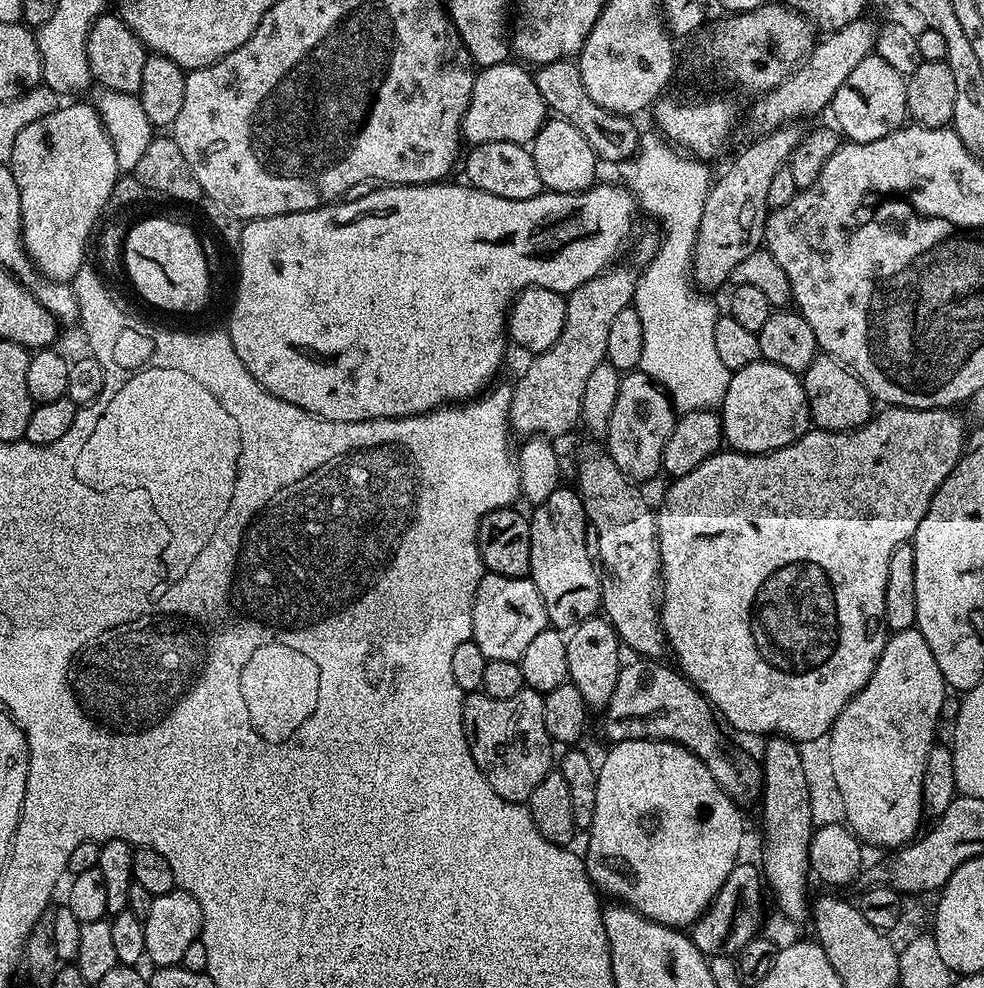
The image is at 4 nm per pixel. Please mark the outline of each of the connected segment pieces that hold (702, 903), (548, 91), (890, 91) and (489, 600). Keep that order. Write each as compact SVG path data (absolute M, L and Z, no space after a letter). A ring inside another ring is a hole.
M621 740L613 743L609 748L612 749L605 754L604 761L601 759L598 764L596 774L598 798L594 801L594 822L586 832L588 849L582 852L584 869L588 872L592 883L605 897L612 896L608 898L627 904L634 911L668 928L687 929L708 909L718 890L722 890L722 882L726 882L730 870L734 870L734 866L741 859L740 847L744 844L744 816L736 809L739 808L737 801L724 792L722 786L718 786L714 774L706 770L704 763L689 748L684 748L681 744L671 744L668 740Z
M559 60L541 64L535 69L534 75L538 94L542 94L545 104L559 119L570 122L570 126L574 126L574 130L578 130L582 138L586 138L586 142L590 142L597 158L601 161L619 162L633 156L638 147L638 131L632 125L635 123L629 117L602 110L602 106L598 106L598 102L594 102L590 94L586 94L586 86L582 86L579 63Z
M877 54L862 58L862 62L858 62L858 66L850 70L846 82L838 86L838 94L834 94L832 99L830 113L832 112L833 118L836 119L835 127L842 133L845 141L853 144L886 138L886 134L905 127L909 119L906 106L907 89L906 77L894 70L889 62Z
M488 572L480 579L472 607L472 639L488 661L519 661L526 646L546 627L549 627L546 606L530 578L506 578Z

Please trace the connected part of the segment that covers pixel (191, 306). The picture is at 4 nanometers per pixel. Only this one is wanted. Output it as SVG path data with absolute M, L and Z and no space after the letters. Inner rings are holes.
M164 216L137 219L132 224L124 242L123 271L146 303L168 312L198 311L207 302L208 287L212 284L200 236Z

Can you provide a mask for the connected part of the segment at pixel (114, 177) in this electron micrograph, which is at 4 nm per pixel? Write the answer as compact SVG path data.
M80 102L65 103L46 114L46 118L30 122L30 126L26 126L26 130L22 130L14 141L14 154L10 161L14 182L18 182L18 194L22 194L24 248L42 275L61 282L71 282L78 270L85 267L88 239L92 240L94 236L92 227L96 219L105 213L107 200L114 193L115 184L122 175L114 146L95 107L91 103L76 103Z

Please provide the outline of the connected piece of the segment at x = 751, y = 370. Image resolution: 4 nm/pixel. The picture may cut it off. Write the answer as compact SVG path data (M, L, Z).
M763 358L742 370L732 373L730 386L724 395L722 423L724 425L724 438L729 449L759 454L785 448L787 444L795 442L810 428L808 399L804 393L803 379L797 373L786 370L782 366L774 366Z

